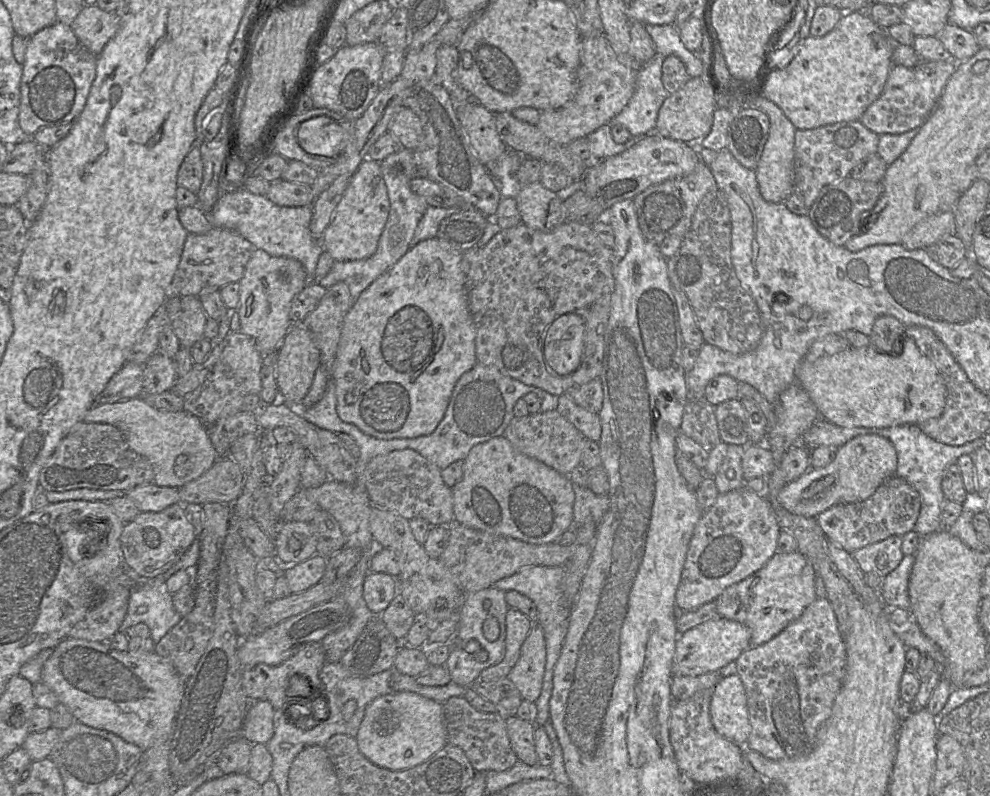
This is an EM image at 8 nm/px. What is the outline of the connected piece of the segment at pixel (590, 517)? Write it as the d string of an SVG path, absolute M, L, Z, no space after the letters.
M573 483L575 500L573 505L575 528L579 528L586 522L595 522L598 525L607 512L610 499L608 495L598 495L588 487L581 487Z

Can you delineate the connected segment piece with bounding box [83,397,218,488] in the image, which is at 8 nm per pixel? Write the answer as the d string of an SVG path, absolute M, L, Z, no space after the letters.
M141 397L93 406L83 422L117 427L129 447L151 463L157 486L180 488L203 475L218 459L208 430L197 416L186 410L159 410Z

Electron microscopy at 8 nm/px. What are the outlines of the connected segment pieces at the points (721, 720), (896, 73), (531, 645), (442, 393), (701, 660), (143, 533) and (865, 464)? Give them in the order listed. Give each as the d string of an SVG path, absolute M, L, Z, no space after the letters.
M738 674L721 678L714 687L710 717L721 736L740 746L746 746L751 724L746 691Z
M954 59L921 61L913 68L892 65L881 95L866 109L859 121L879 136L902 134L920 128L935 109L957 65Z
M535 622L523 642L520 656L508 674L521 694L522 699L535 702L542 689L546 664L544 633L538 622Z
M436 236L422 240L352 304L343 321L331 376L341 420L379 439L416 438L436 429L457 381L477 364L476 327L468 304L462 253Z
M723 617L709 620L683 634L676 641L672 663L672 675L698 676L718 671L731 662L736 662L739 656L751 646L750 630L740 622Z
M174 504L161 512L141 512L124 525L121 547L129 568L139 579L153 579L166 573L187 552L196 539L196 529L189 521L184 505Z
M876 434L856 436L837 448L835 459L825 467L809 469L797 480L786 484L778 500L789 512L807 518L816 518L826 509L868 499L888 478L895 475L897 453L893 444Z

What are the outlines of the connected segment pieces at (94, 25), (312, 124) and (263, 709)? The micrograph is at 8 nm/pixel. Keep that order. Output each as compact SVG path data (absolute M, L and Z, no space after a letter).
M85 5L71 28L79 41L98 56L105 45L115 36L120 26L116 12L106 12L95 5Z
M316 116L303 121L297 131L297 141L310 155L338 158L350 142L349 121L335 121L328 116Z
M251 701L241 736L251 744L266 744L274 735L274 712L274 707L268 701Z

